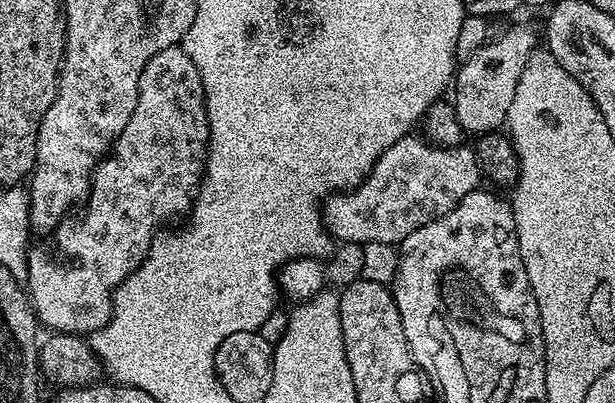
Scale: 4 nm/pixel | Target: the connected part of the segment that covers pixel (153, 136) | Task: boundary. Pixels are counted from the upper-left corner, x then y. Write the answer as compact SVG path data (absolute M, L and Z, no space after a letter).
M180 46L166 48L158 52L150 64L146 64L138 80L138 104L134 104L134 116L130 116L126 128L122 128L122 132L116 135L110 153L96 167L92 188L79 211L81 214L77 218L65 218L54 231L57 248L69 258L68 267L56 266L55 260L44 250L32 248L27 252L26 288L37 319L43 325L45 322L49 331L88 336L107 324L112 317L112 293L122 284L122 280L126 280L126 276L130 276L144 263L158 230L156 225L166 221L172 210L189 209L194 186L188 182L179 182L174 175L168 174L168 146L176 145L180 149L176 154L177 160L188 162L199 150L201 153L205 149L207 141L208 120L198 68L194 68L194 60L190 60L188 53Z

